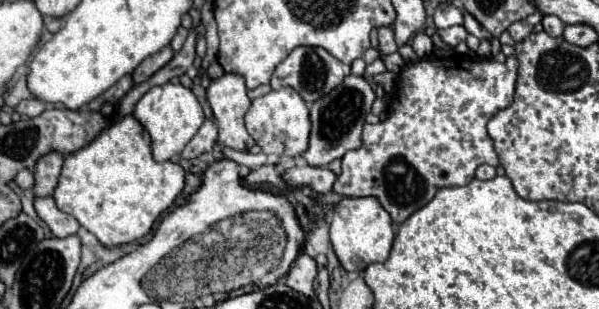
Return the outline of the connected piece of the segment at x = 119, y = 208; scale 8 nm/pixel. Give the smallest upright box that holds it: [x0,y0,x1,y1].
[53,115,185,247]

